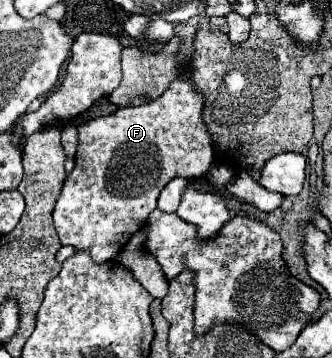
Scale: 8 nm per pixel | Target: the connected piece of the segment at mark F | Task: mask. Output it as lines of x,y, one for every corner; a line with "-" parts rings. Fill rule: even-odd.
185,75
175,79
171,87
151,103
125,107
115,111
113,115
97,117
81,125
75,169
67,177
53,211
55,231
61,245
73,245
79,247
79,251
87,251
95,263
115,259
127,245
129,237
143,229
149,213
157,207
157,197
161,189
173,177
203,177
211,167
213,147
209,133
201,121
201,107
203,95
193,89
191,79

